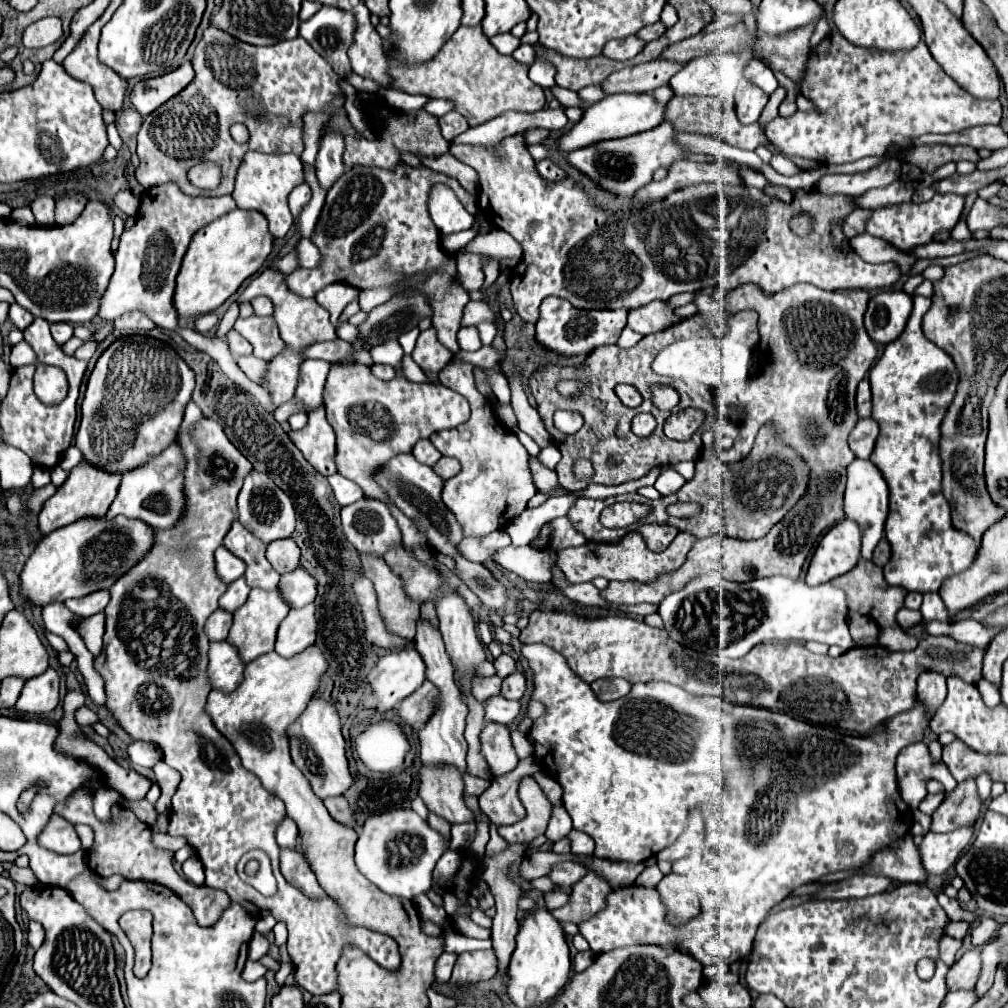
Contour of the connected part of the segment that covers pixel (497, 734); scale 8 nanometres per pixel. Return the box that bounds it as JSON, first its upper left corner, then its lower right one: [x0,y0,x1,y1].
[481,724,519,778]

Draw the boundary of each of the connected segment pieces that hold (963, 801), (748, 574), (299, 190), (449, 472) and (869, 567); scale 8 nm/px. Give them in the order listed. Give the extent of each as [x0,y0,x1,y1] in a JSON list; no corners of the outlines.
[[931,780,981,832],[699,284,877,582],[289,184,311,240],[433,456,461,480],[833,558,917,650]]

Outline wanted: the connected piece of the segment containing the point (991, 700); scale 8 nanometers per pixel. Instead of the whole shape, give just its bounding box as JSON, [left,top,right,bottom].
[977,678,1001,708]

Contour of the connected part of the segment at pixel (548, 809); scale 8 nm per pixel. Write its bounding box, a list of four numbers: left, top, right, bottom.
[497,776,553,842]

